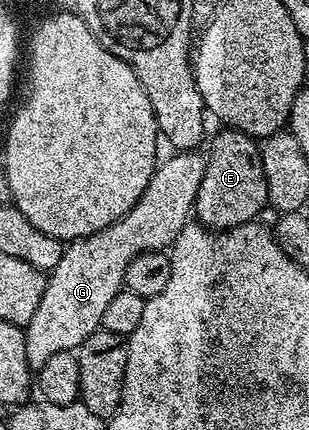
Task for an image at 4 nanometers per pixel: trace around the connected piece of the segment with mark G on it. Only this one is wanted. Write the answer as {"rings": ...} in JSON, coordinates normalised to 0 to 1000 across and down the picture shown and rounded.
{"rings":[[[612,349],[570,353],[547,372],[521,370],[492,393],[492,412],[472,442],[437,479],[392,512],[317,535],[262,558],[230,560],[210,574],[201,600],[188,600],[188,619],[152,635],[149,674],[136,684],[136,702],[123,702],[123,721],[110,721],[110,740],[78,763],[84,786],[84,842],[107,860],[149,851],[149,840],[172,823],[227,819],[259,807],[259,798],[324,763],[330,730],[343,712],[401,670],[401,630],[427,602],[482,581],[531,581],[557,570],[576,544],[615,519],[634,481],[641,433],[654,433],[663,365],[644,351]]]}

